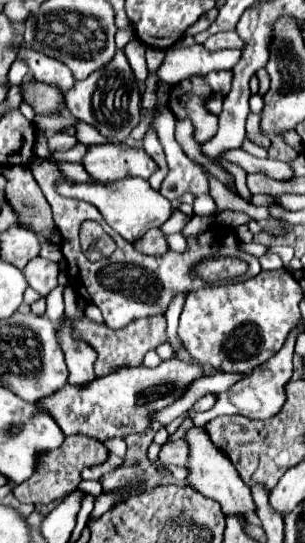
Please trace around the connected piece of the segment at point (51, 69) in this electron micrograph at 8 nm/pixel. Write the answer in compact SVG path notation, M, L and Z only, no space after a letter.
M21 49L19 57L27 61L29 71L37 81L55 83L63 91L69 91L73 87L73 83L75 83L73 73L63 63L57 63L57 59L49 59L47 55L41 55L37 51L27 51L27 49Z

